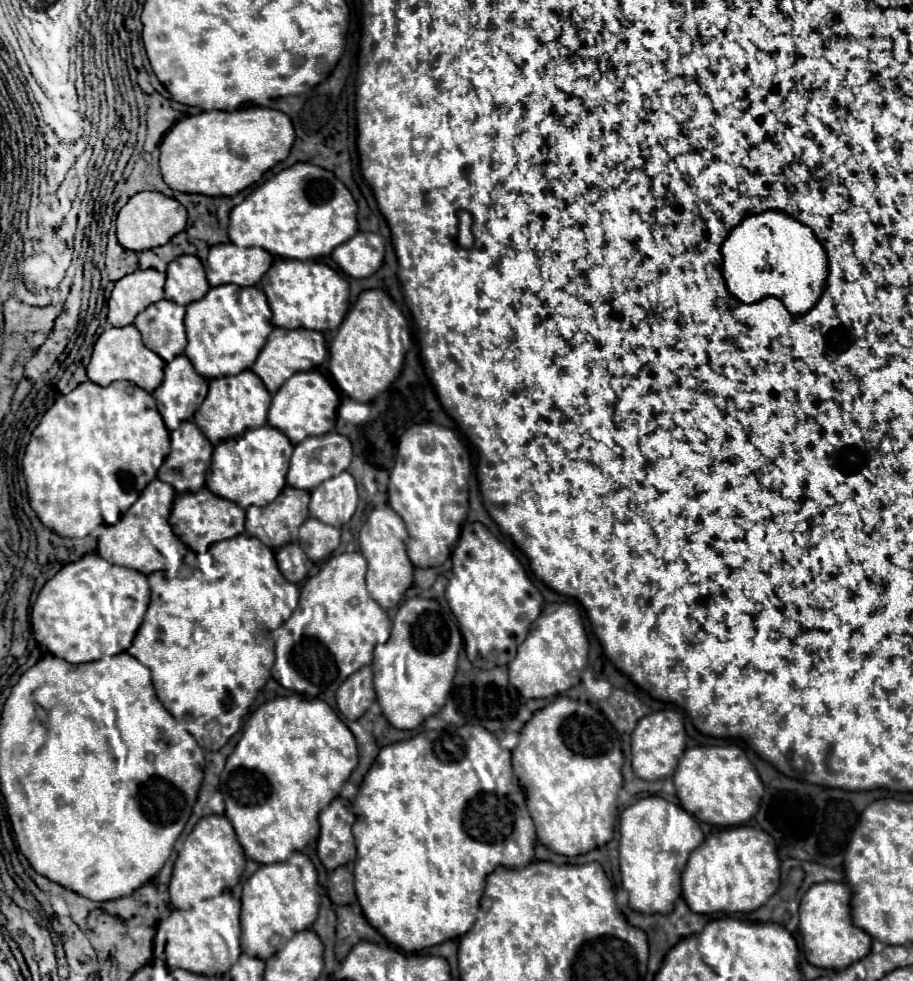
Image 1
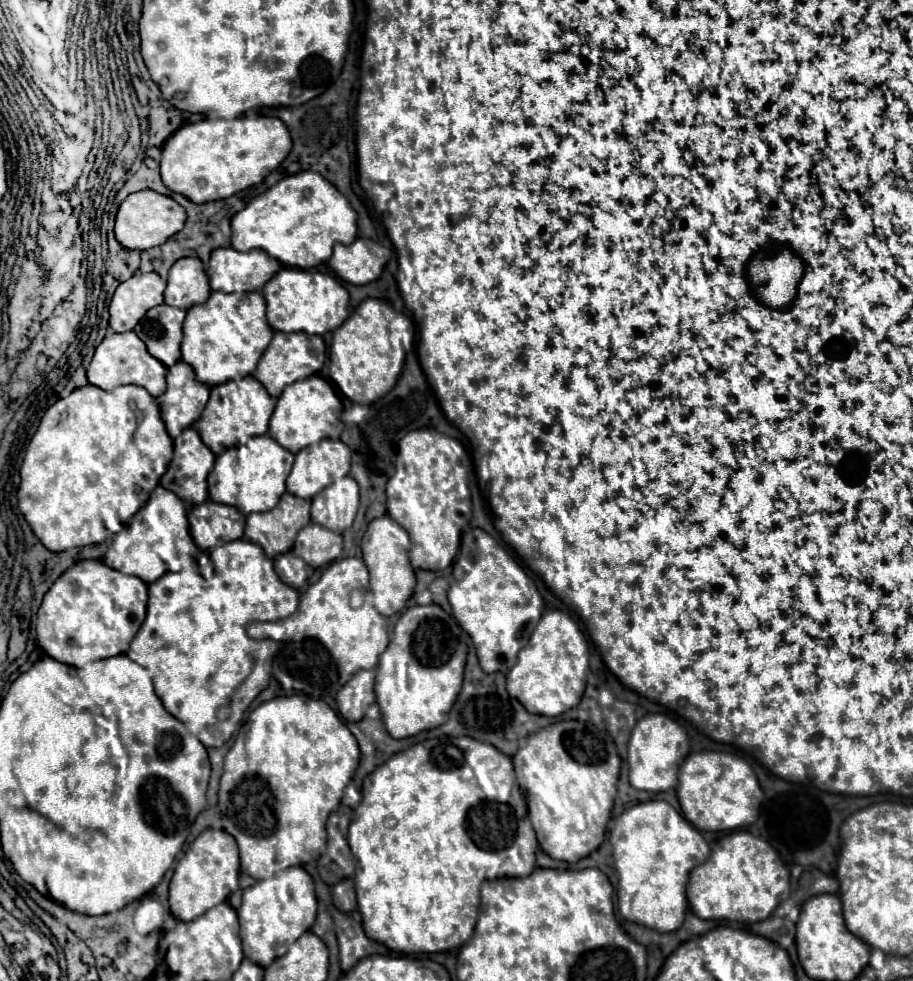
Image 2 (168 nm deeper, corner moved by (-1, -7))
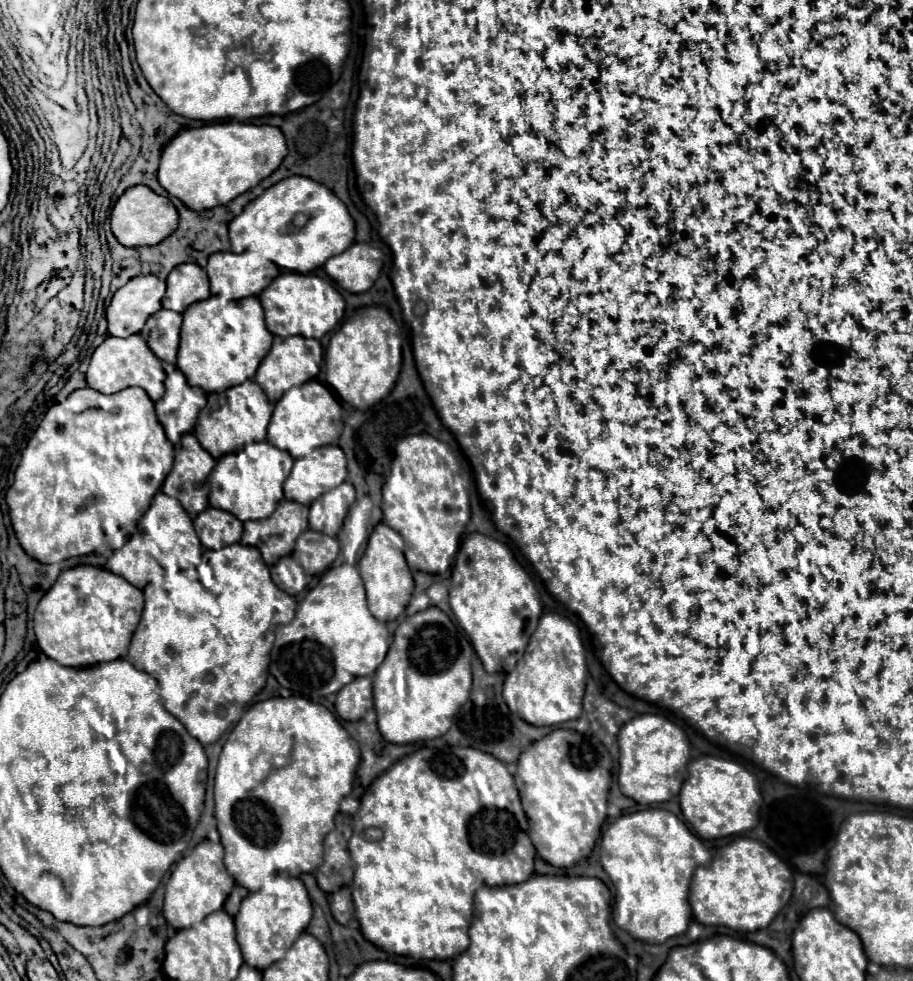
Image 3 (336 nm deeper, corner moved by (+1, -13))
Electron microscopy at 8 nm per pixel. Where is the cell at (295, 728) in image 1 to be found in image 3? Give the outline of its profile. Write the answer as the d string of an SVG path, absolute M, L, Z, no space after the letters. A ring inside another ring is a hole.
M301 696L269 698L251 704L231 730L215 776L215 818L231 878L255 892L265 876L301 876L323 864L323 840L333 830L339 802L351 792L359 762L359 744L323 706Z

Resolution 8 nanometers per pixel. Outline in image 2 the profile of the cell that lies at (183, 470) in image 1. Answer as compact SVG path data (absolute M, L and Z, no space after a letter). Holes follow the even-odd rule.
M187 428L175 438L175 456L161 478L161 486L191 506L203 504L207 500L207 474L213 462L215 454L203 444L197 430Z

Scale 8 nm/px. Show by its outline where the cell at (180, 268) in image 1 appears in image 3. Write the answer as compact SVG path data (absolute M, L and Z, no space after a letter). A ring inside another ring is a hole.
M179 264L167 278L163 308L183 312L193 302L207 300L209 296L211 292L207 272L197 264Z

